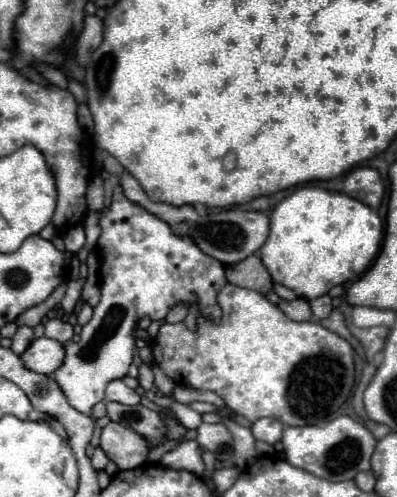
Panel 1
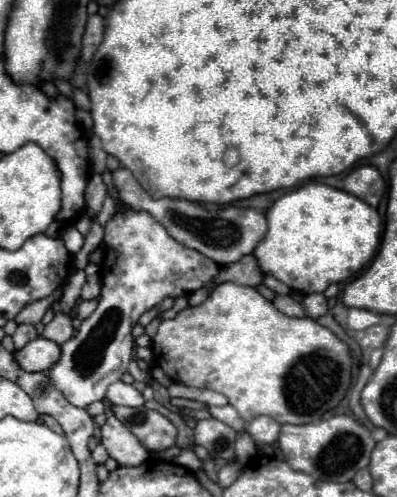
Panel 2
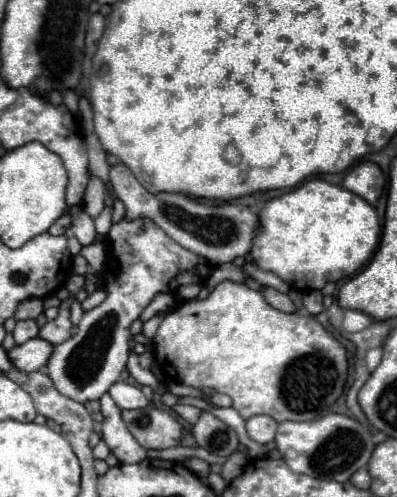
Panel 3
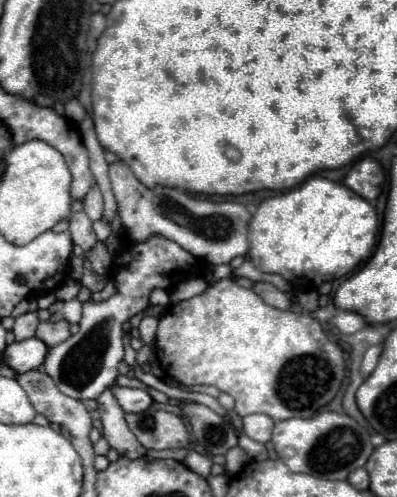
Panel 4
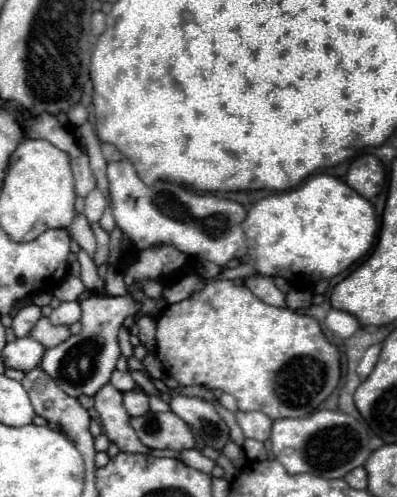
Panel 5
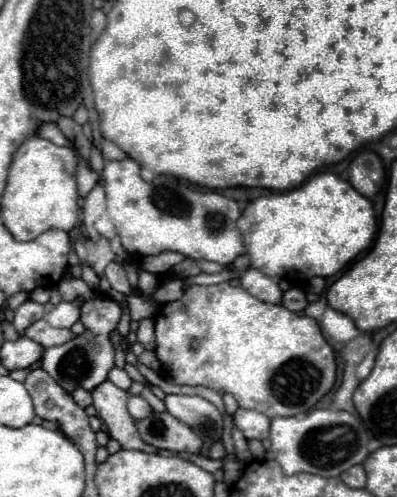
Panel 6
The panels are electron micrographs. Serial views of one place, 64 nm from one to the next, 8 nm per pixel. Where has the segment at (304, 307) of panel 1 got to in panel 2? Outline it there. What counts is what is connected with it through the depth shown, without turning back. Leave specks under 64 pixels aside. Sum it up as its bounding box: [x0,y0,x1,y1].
[272,296,306,318]

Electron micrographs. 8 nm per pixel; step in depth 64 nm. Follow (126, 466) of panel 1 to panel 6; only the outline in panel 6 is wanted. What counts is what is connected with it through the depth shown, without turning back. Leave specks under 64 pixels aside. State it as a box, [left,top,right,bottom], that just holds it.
[92,380,156,452]

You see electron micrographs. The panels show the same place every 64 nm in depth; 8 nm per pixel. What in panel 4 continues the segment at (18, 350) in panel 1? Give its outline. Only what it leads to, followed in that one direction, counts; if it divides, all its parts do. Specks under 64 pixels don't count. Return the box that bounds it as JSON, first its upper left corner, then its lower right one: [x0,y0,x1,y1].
[14,312,38,340]

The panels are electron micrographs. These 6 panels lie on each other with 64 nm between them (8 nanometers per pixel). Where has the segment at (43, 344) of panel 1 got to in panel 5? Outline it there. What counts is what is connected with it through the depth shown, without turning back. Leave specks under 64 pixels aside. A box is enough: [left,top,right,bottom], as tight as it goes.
[2,338,44,372]

